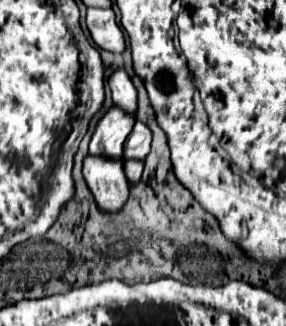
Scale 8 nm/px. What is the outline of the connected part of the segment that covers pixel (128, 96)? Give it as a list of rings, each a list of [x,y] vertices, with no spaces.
[[[124,69],[112,71],[112,75],[108,77],[108,85],[112,91],[114,103],[118,107],[122,107],[124,111],[134,113],[136,111],[136,89],[134,89],[128,73]]]

